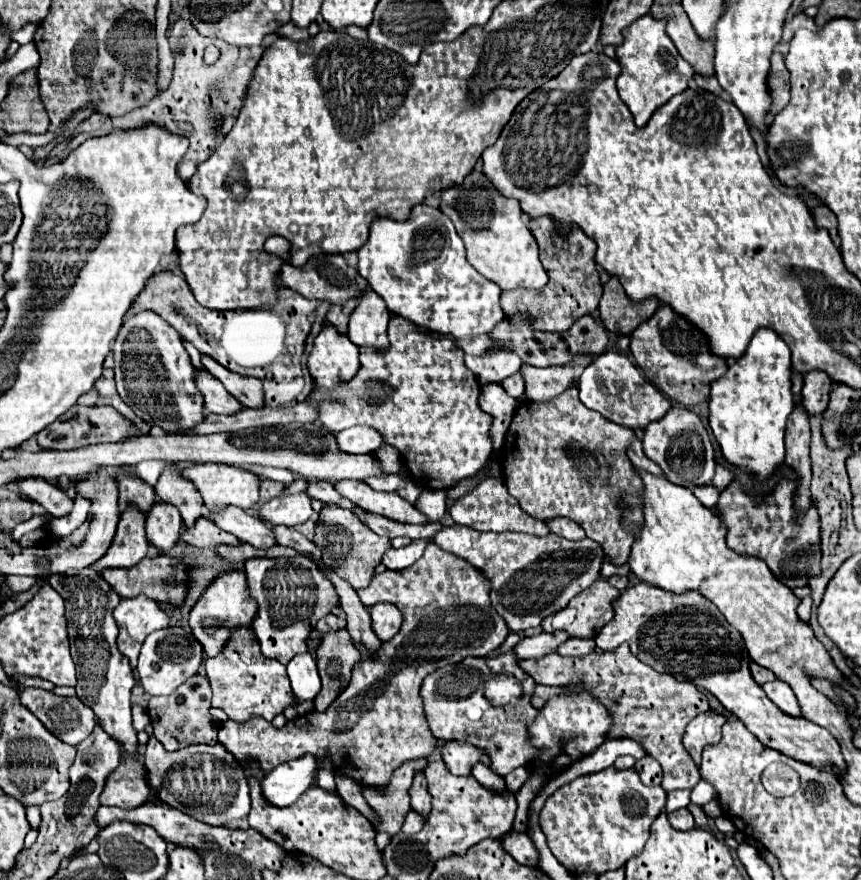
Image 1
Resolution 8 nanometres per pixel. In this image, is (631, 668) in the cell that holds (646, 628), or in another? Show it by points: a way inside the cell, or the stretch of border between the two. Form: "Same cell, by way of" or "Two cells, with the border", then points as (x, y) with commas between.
Two cells, with the border (603, 652), (612, 651), (619, 647), (619, 645), (627, 644), (631, 653), (639, 661), (656, 669), (659, 673), (671, 675)

